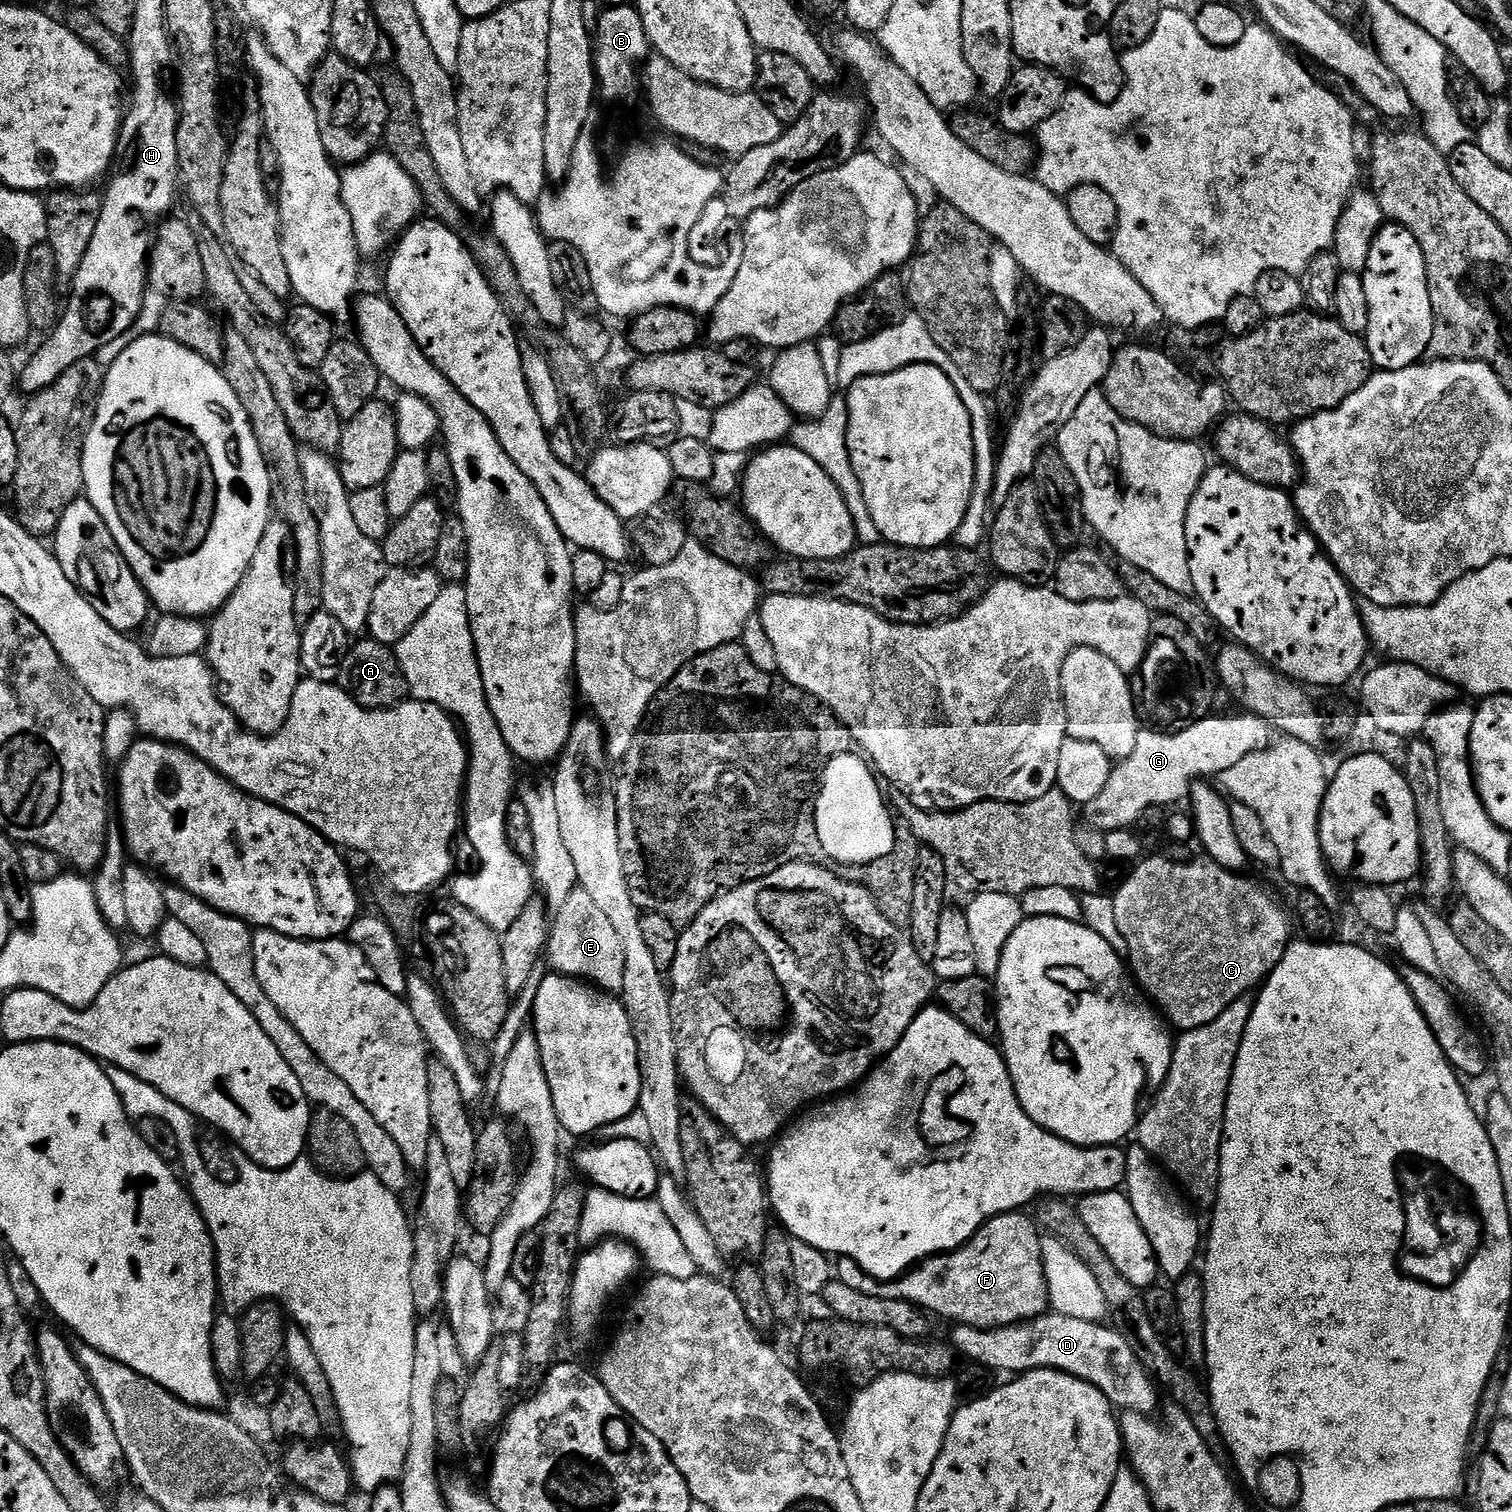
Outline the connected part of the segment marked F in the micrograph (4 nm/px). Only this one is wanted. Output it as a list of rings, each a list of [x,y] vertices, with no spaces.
[[[1017,1210],[995,1216],[955,1252],[923,1261],[913,1273],[916,1288],[909,1297],[933,1317],[945,1316],[975,1328],[1006,1328],[1045,1315],[1050,1303],[1040,1245],[1042,1232],[1031,1215],[1024,1215],[1028,1214]]]

